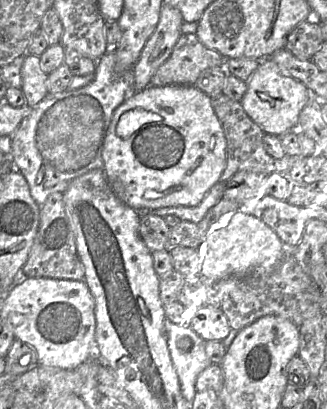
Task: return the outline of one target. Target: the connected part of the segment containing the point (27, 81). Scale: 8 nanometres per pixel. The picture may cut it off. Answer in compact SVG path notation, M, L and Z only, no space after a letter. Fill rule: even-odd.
M28 52L24 55L20 73L21 90L26 98L26 105L33 108L48 95L46 86L48 74L41 69L40 57Z

